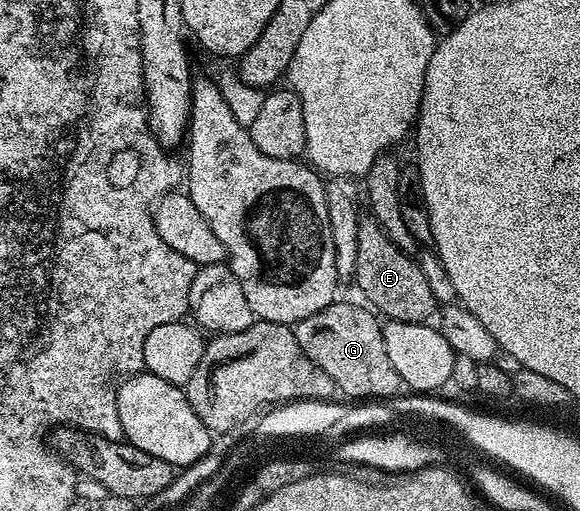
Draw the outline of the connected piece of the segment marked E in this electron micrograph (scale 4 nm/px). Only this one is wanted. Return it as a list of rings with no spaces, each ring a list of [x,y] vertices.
[[[373,219],[360,221],[352,281],[364,295],[363,300],[387,320],[425,322],[430,319],[429,316],[432,311],[435,312],[438,305],[417,260],[400,251]]]

